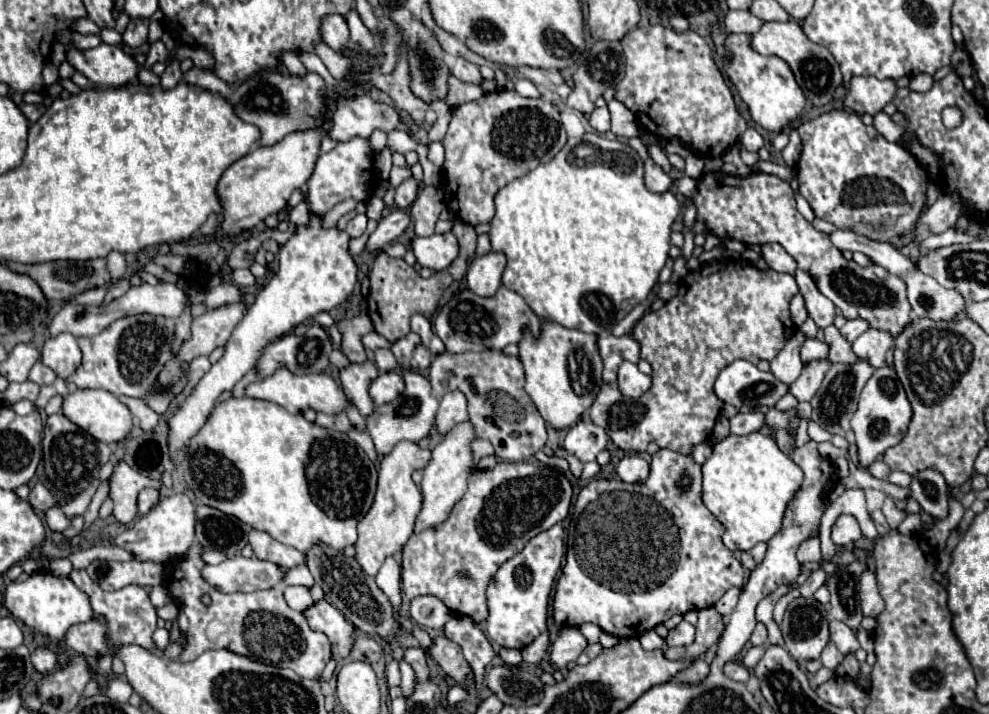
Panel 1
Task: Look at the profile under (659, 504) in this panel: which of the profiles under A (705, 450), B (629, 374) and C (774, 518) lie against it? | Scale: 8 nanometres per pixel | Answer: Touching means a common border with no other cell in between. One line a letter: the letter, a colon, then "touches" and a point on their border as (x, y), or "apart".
A: touches (695, 460)
B: apart
C: touches (711, 511)

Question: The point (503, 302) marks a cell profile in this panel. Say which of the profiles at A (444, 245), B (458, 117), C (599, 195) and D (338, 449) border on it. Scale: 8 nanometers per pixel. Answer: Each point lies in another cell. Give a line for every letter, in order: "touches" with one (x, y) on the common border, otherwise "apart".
A: apart
B: apart
C: touches (523, 299)
D: apart

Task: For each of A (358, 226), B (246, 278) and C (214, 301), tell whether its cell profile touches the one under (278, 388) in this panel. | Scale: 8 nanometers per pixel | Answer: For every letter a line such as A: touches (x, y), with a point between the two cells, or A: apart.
A: apart
B: apart
C: apart

